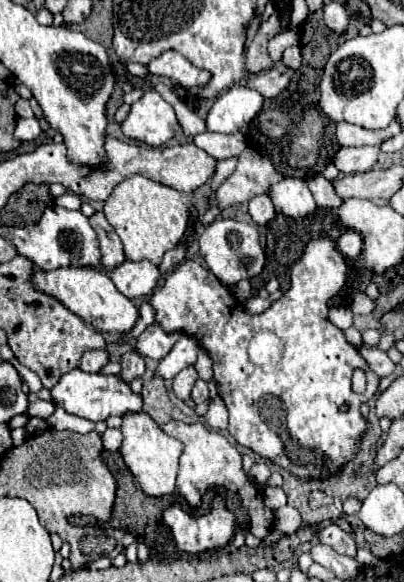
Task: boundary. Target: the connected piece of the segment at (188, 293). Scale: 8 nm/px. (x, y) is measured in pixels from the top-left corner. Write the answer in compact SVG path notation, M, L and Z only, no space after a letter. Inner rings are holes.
M319 238L319 240L311 240L311 242L307 244L307 248L305 248L303 258L293 264L293 268L291 268L291 288L289 288L277 302L273 302L273 306L267 308L263 314L257 314L257 316L247 314L247 312L243 310L243 306L235 300L235 296L229 292L229 288L223 286L223 284L215 278L215 274L211 274L209 270L205 270L201 264L197 264L197 262L193 262L193 260L187 260L187 262L183 262L181 266L177 266L177 268L173 270L173 274L167 276L165 284L153 292L153 298L151 298L151 306L155 308L155 322L161 324L163 330L167 330L167 332L181 330L181 332L185 332L185 334L195 336L197 342L199 342L203 348L207 348L209 354L213 356L213 360L215 360L213 372L215 372L215 380L219 382L219 396L223 398L223 402L225 402L225 406L227 406L227 410L229 410L229 428L227 428L229 434L231 434L241 446L251 448L251 450L257 452L261 458L275 462L277 466L281 466L283 470L291 472L291 474L293 474L295 478L299 478L299 480L325 480L325 478L329 478L331 474L339 474L341 468L357 454L357 450L359 450L359 446L361 446L361 440L365 438L365 434L367 434L369 428L371 428L369 420L359 412L359 406L361 406L365 400L373 398L373 394L377 392L377 386L379 386L379 376L367 366L367 362L365 362L365 358L359 354L359 350L345 340L343 332L341 332L337 326L333 326L331 320L329 320L329 316L327 316L327 312L329 312L327 302L329 302L331 296L335 296L335 294L343 288L345 280L347 280L347 260L345 260L345 256L337 250L337 246L335 246L333 240L329 240L329 238ZM357 368L365 370L365 374L367 374L367 390L365 390L363 394L355 394L355 392L351 390L351 376L353 376L353 372L355 372ZM343 404L349 406L347 412L341 410Z

